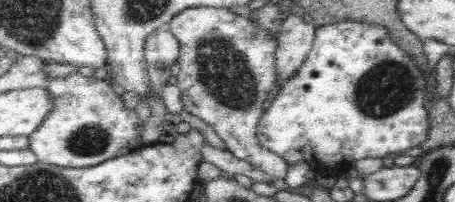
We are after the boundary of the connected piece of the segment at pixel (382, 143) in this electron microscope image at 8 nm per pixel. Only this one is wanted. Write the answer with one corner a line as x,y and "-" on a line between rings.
354,22
325,24
317,29
306,60
260,115
256,123
256,142
264,150
278,155
288,166
308,163
315,172
334,171
342,161
384,159
426,143
429,119
425,92
426,80
421,69
393,43
384,27

